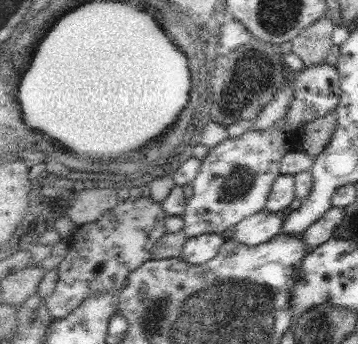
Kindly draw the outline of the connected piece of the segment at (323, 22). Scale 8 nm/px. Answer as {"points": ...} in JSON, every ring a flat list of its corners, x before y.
{"points":[[321,19,310,25,301,36,293,42,293,52,304,63,305,68,323,65,328,61,328,55,335,45,335,32,338,26,332,19]]}

